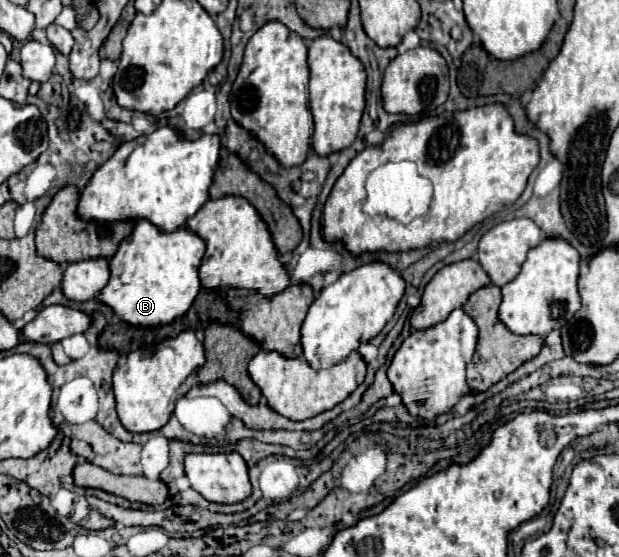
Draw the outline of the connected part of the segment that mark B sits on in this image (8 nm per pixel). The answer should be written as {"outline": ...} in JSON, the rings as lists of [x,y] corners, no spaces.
{"outline":[[[136,221],[132,233],[120,241],[118,251],[110,259],[110,279],[96,301],[110,307],[116,317],[132,327],[170,325],[190,309],[200,291],[198,267],[204,251],[204,241],[184,227],[162,233],[148,221]]]}

